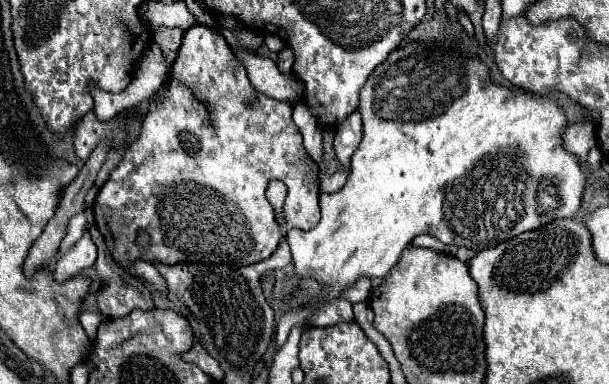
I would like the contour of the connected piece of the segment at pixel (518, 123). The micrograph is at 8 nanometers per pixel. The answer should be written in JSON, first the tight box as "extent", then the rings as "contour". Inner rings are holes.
{"extent":[286,42,592,326],"contour":[[[406,42],[404,48],[392,50],[388,58],[384,60],[384,70],[378,70],[378,82],[366,82],[362,92],[360,92],[360,106],[358,110],[362,112],[362,122],[364,122],[364,138],[360,148],[352,156],[352,174],[348,176],[346,186],[336,192],[336,194],[320,194],[320,208],[322,208],[322,220],[312,228],[312,230],[290,230],[286,240],[290,244],[292,260],[296,266],[296,276],[312,276],[320,282],[324,282],[324,292],[320,294],[318,300],[318,314],[310,316],[306,320],[308,326],[334,326],[338,322],[352,320],[352,304],[348,300],[338,300],[338,294],[354,284],[358,276],[368,276],[368,278],[384,278],[390,268],[398,262],[402,250],[410,244],[410,240],[418,234],[432,234],[444,244],[454,244],[454,246],[466,246],[472,250],[486,250],[494,248],[522,232],[536,230],[554,218],[572,218],[582,202],[582,194],[586,188],[586,172],[582,170],[578,158],[564,148],[562,142],[562,132],[566,126],[572,126],[576,122],[586,122],[592,120],[586,112],[586,108],[580,108],[574,104],[574,100],[568,100],[568,96],[560,92],[550,92],[550,94],[534,94],[526,92],[520,88],[506,88],[496,82],[492,82],[488,66],[484,60],[478,56],[466,56],[460,54],[458,48],[454,46],[444,46],[444,44],[426,44],[426,42]]]}

